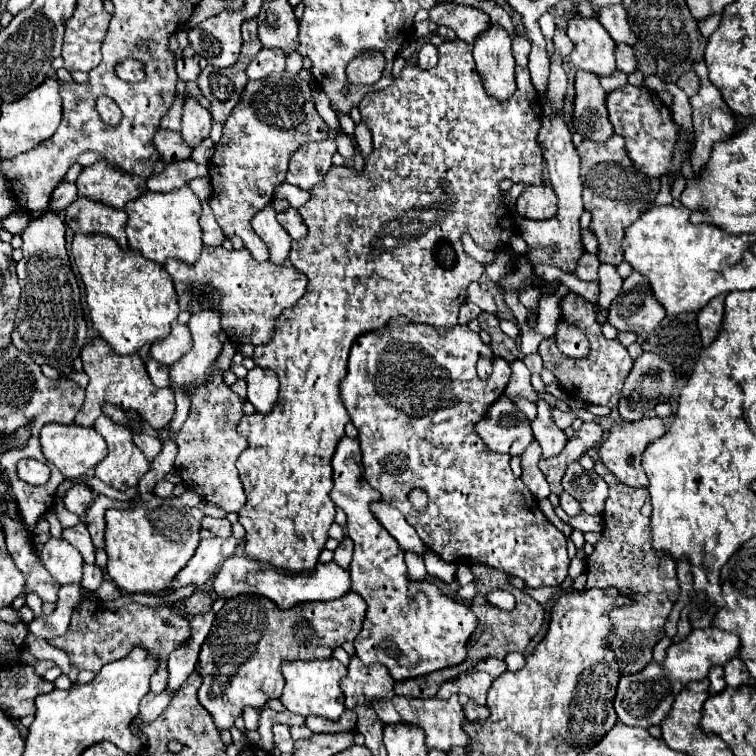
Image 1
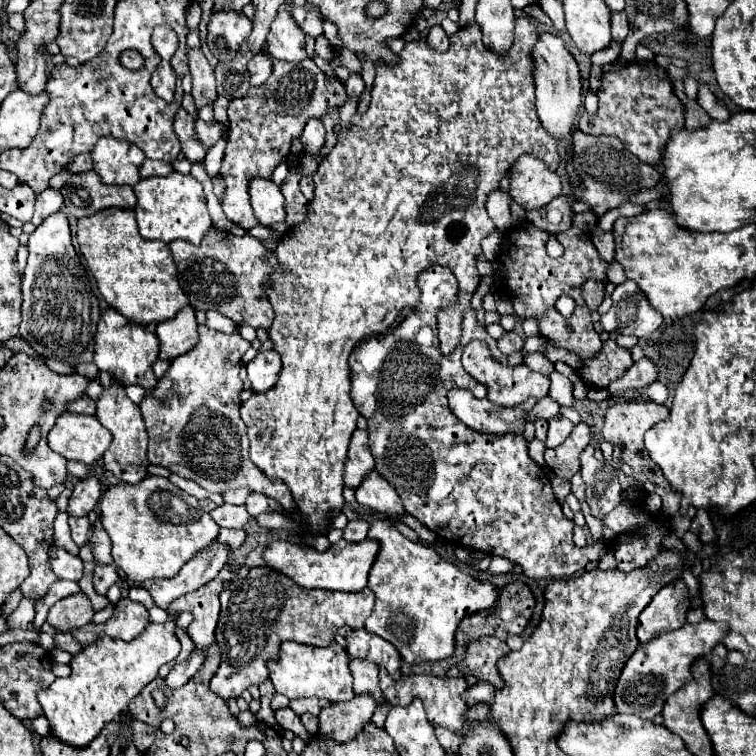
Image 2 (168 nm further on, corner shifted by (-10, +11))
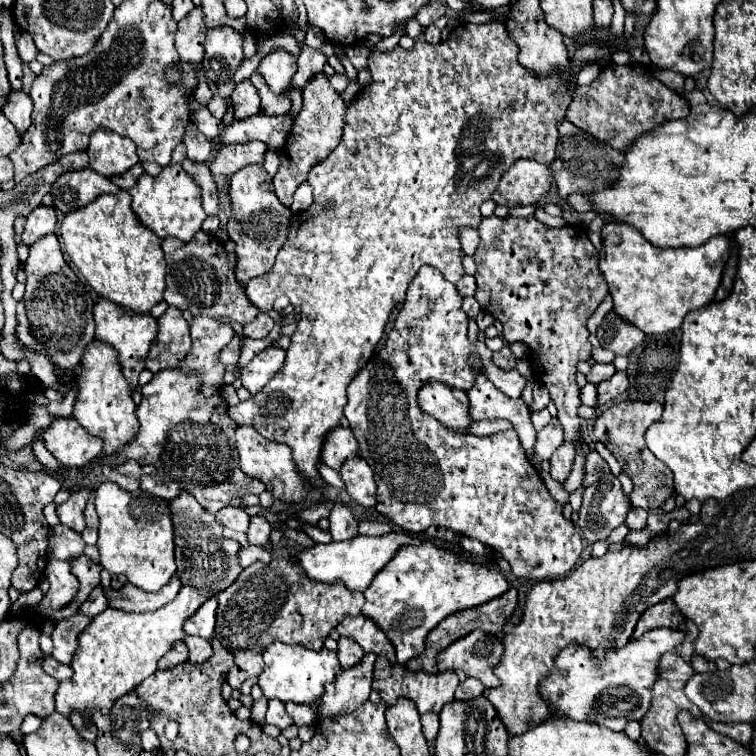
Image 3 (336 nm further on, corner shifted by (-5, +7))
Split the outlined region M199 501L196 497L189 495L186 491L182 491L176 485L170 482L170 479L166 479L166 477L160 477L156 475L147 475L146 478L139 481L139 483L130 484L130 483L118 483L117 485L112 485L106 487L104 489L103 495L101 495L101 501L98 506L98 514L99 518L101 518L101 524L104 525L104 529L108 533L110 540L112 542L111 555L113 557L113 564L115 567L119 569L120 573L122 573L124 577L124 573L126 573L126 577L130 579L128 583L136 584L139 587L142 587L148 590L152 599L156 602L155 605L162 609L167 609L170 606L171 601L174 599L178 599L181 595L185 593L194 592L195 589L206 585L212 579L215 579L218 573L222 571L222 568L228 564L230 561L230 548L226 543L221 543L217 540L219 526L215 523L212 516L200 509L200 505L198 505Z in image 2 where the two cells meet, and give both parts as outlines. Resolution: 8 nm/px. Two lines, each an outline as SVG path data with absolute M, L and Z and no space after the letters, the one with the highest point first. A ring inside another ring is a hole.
M147 475L139 483L121 482L104 489L98 506L99 518L112 542L113 564L123 577L126 573L126 577L130 579L128 583L139 585L148 579L172 578L192 557L217 540L219 526L211 515L200 509L198 503L196 497L173 485L170 479L156 475Z
M215 540L209 547L203 549L203 552L184 564L174 577L148 579L138 586L150 592L156 602L155 605L167 609L174 599L185 593L194 592L195 589L215 579L230 561L229 554L229 545Z

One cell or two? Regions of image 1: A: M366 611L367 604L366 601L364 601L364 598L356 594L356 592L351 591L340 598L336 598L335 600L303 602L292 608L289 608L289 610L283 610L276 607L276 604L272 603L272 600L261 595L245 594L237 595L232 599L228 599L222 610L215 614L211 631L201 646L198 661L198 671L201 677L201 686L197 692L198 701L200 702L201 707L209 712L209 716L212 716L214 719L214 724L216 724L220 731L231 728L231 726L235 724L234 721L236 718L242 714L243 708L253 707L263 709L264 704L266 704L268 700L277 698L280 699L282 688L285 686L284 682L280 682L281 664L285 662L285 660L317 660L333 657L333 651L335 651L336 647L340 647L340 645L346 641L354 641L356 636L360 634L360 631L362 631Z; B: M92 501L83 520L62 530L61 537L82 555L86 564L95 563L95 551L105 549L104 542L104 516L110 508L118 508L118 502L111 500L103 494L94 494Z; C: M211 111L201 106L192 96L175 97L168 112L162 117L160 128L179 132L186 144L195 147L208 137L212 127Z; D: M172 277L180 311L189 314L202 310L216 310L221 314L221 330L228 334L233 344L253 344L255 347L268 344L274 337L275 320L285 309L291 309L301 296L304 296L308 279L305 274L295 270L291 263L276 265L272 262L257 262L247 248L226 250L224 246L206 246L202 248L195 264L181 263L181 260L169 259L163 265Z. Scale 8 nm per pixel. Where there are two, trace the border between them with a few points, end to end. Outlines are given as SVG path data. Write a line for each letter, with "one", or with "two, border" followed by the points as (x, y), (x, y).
A: one
B: two, border (83, 518), (89, 534), (95, 550)
C: two, border (185, 98), (182, 114), (179, 130)
D: one

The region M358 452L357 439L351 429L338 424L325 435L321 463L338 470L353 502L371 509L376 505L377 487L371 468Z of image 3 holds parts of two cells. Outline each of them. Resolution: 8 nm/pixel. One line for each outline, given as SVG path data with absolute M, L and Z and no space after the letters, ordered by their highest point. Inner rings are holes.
M338 424L325 435L321 448L321 463L338 470L341 465L344 465L346 459L358 452L357 439L353 436L351 429Z
M360 454L349 457L338 472L353 502L369 509L374 508L377 487L373 472L363 457Z

